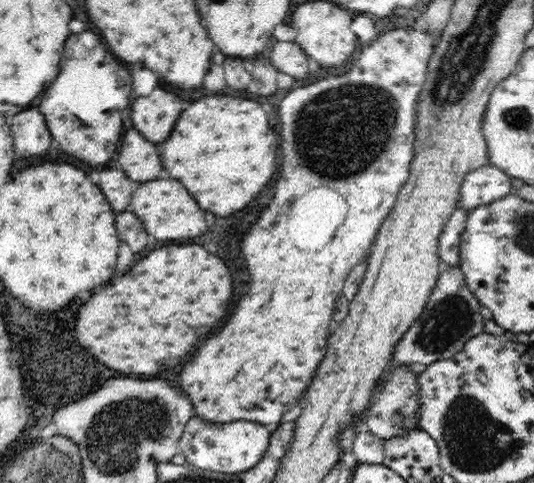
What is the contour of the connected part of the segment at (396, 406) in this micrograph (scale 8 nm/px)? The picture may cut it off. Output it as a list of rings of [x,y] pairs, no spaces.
[[[409,365],[395,367],[395,371],[391,373],[391,381],[381,389],[375,405],[371,405],[364,428],[386,440],[403,435],[405,430],[417,425],[418,409],[417,375],[413,374]]]

